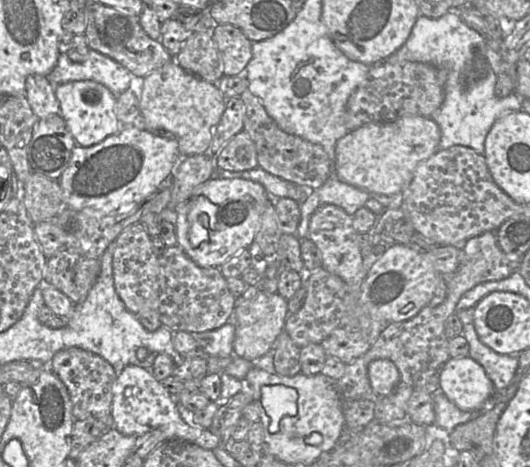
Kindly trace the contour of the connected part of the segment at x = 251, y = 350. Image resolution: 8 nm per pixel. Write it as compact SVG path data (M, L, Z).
M259 291L249 300L240 301L232 312L232 322L235 326L233 341L233 354L250 362L266 355L272 348L273 342L284 329L284 321L287 317L287 304L281 295L276 293L264 293Z

